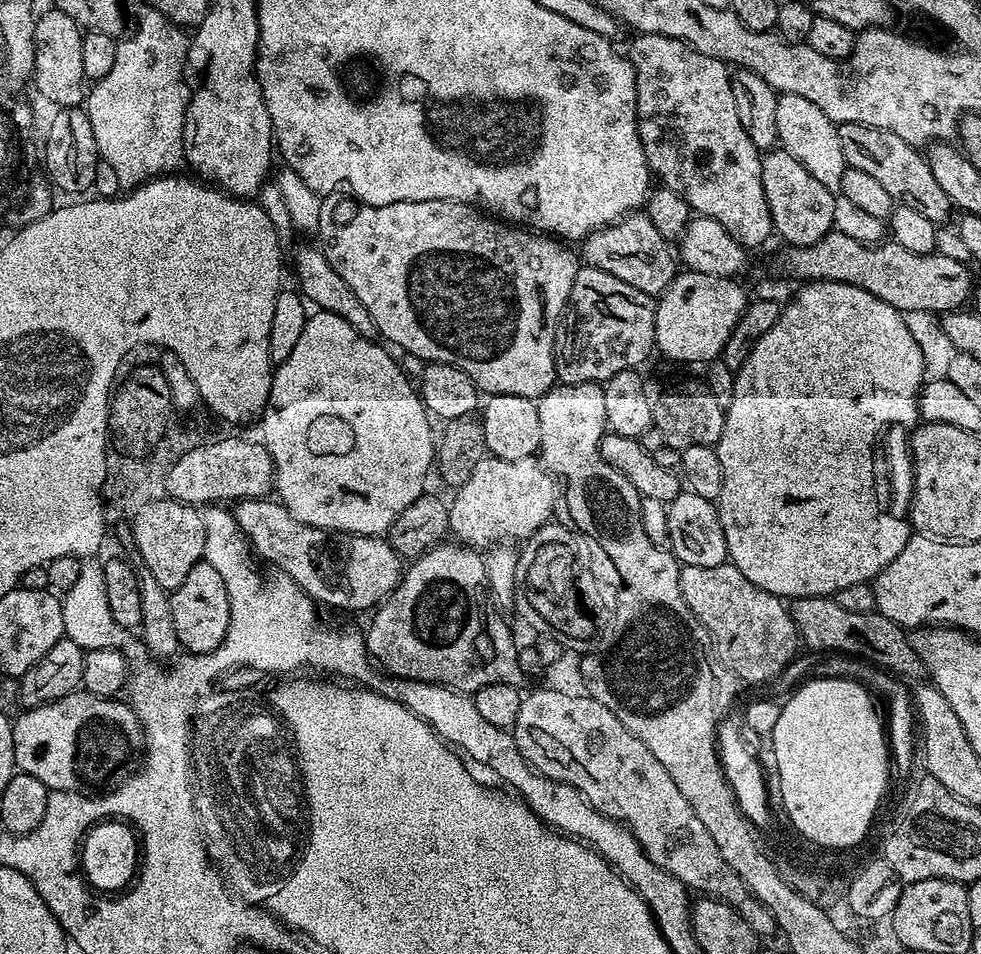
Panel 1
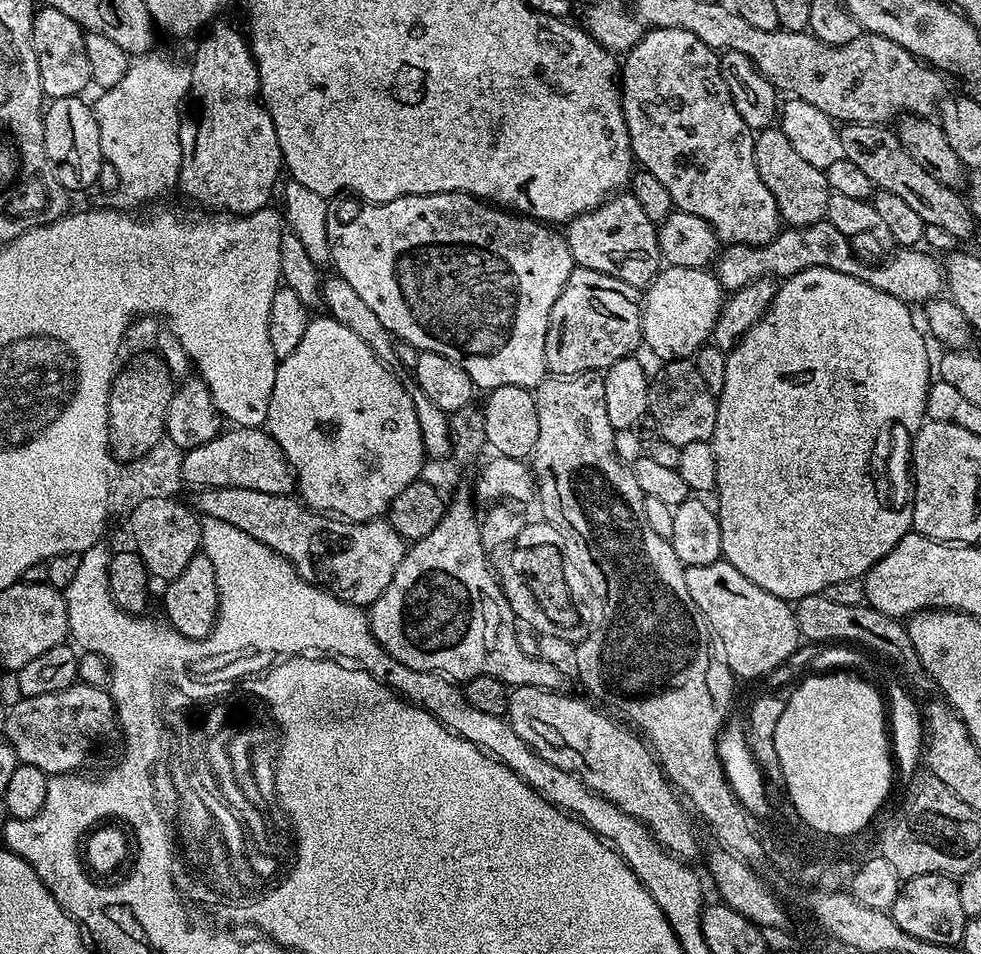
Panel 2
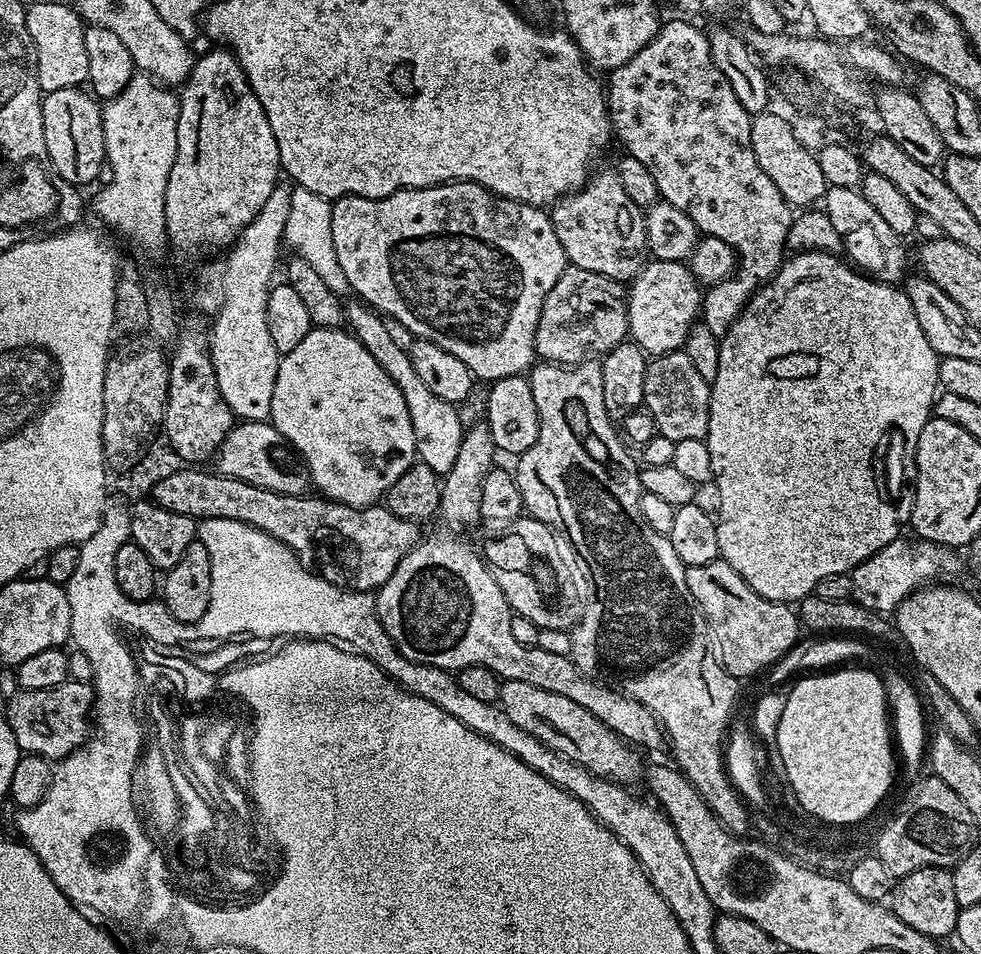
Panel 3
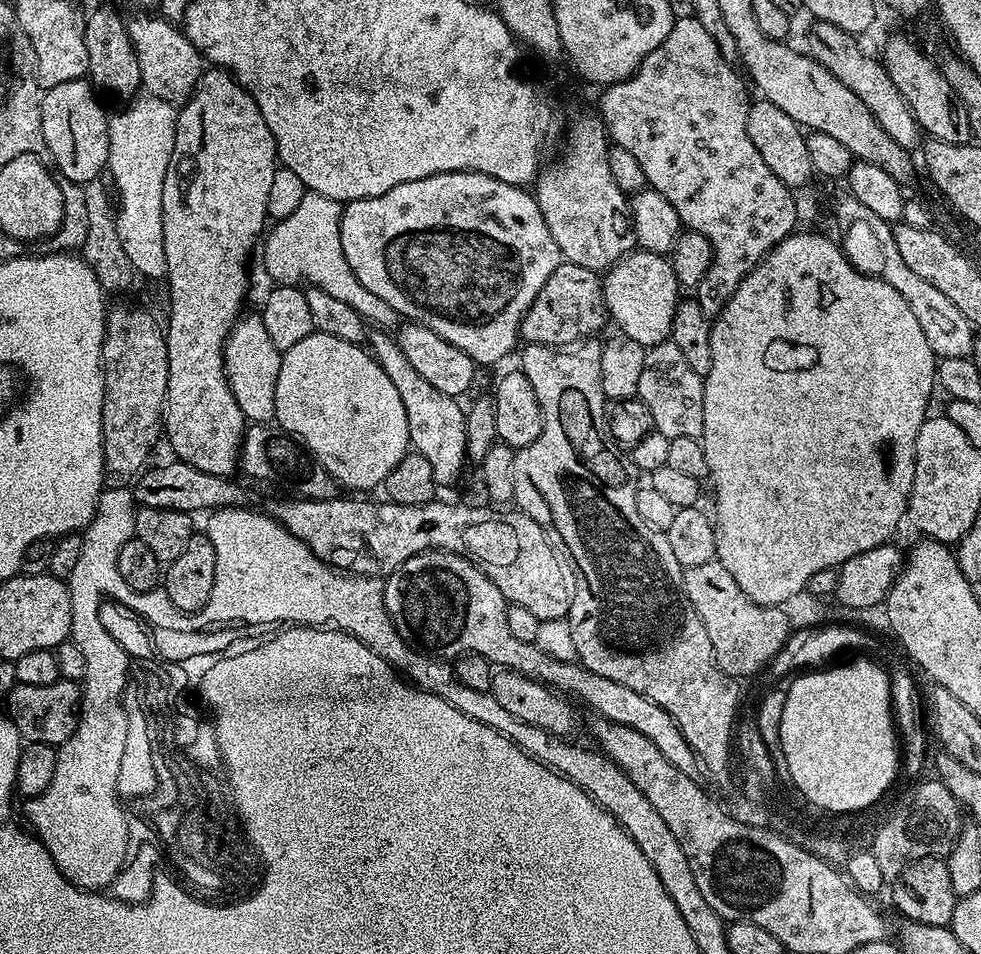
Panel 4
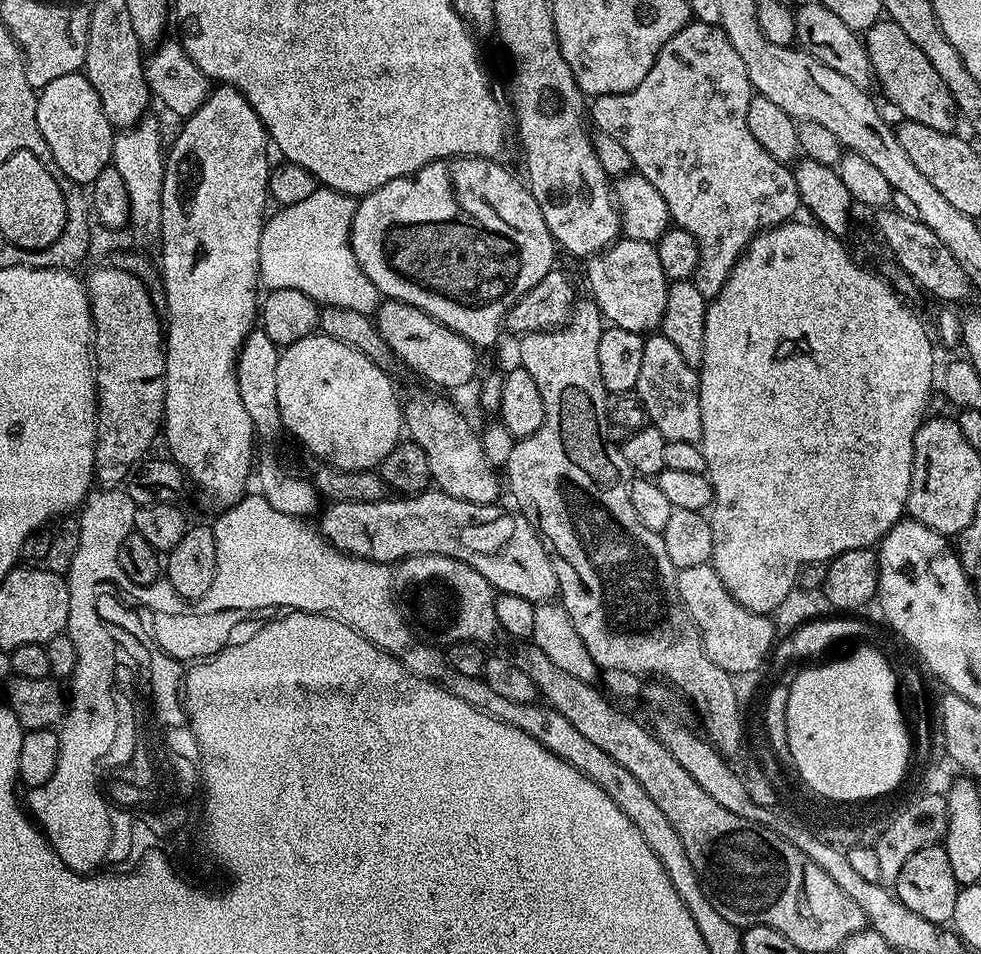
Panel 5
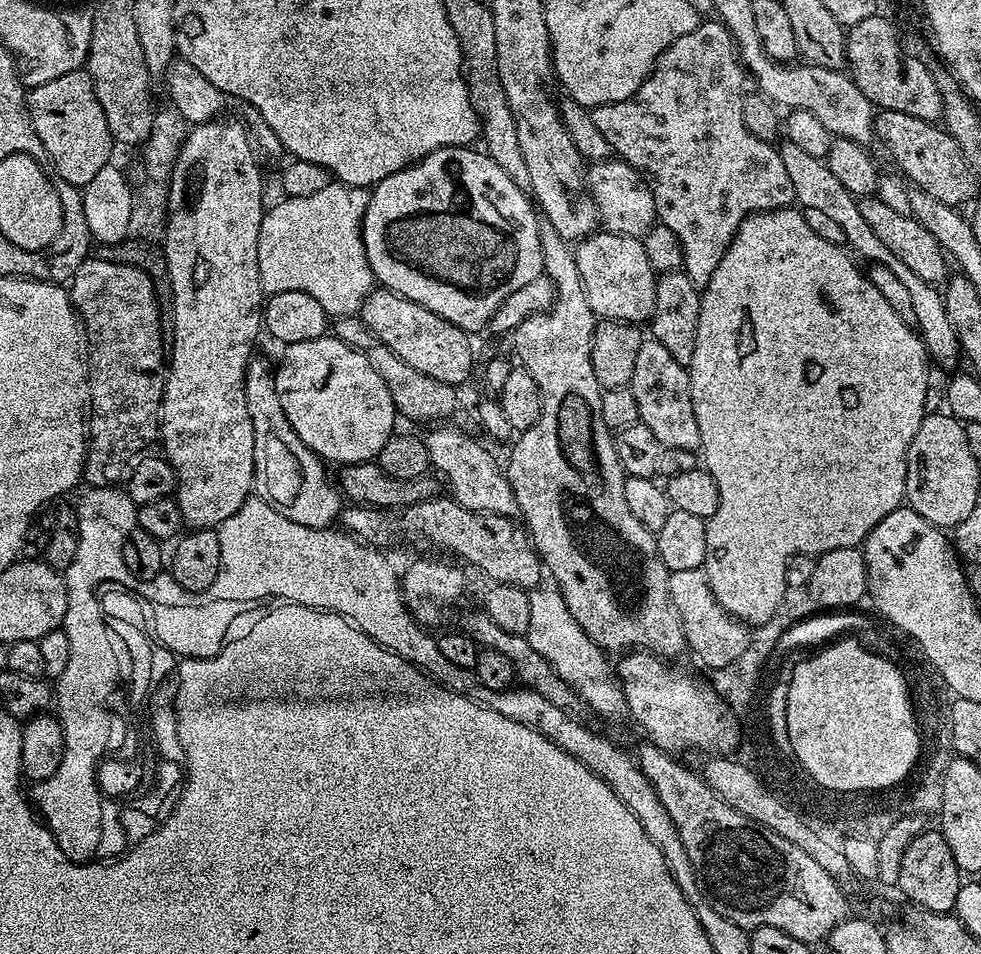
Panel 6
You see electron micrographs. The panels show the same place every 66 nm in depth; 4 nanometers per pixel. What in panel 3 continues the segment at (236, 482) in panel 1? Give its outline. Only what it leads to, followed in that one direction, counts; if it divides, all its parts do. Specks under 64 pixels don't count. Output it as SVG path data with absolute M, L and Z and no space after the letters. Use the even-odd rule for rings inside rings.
M240 420L233 423L222 446L216 451L215 461L215 471L242 482L250 482L250 486L287 496L309 495L310 477L307 467L294 455L294 449L284 439L284 435L268 420Z

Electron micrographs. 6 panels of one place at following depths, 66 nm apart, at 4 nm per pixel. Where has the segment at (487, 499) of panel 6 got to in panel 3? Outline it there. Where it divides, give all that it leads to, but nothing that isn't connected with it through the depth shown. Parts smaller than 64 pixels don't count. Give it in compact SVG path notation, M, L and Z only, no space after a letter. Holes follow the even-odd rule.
M352 298L352 301L347 301L344 318L347 331L356 336L358 342L362 342L366 350L370 350L370 354L374 354L374 362L378 362L378 366L382 366L382 370L386 370L386 374L394 378L394 386L402 390L402 398L406 398L406 410L410 410L410 426L414 426L414 442L419 463L430 466L430 470L434 470L437 476L443 478L450 470L450 466L454 466L454 458L458 458L458 446L462 446L462 438L466 431L466 425L460 420L457 405L442 402L442 398L438 398L438 394L432 393L426 386L426 382L422 382L418 370L414 370L414 362L408 357L408 352L401 350L390 338L390 330L386 330L386 319L379 312L359 299Z

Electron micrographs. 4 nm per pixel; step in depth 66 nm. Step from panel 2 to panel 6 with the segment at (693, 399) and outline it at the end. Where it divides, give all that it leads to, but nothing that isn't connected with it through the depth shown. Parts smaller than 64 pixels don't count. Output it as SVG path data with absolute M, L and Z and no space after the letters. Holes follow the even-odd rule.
M646 338L638 350L638 362L630 389L637 402L639 423L650 426L654 438L658 438L661 448L690 450L696 452L700 447L698 418L694 418L694 402L690 398L690 378L685 365L679 364L666 351L662 342Z

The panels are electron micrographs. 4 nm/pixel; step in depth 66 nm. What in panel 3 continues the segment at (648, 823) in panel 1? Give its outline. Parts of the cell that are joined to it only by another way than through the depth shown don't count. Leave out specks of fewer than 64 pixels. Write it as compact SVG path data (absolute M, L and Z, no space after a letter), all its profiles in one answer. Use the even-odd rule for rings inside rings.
M506 680L501 683L498 704L503 708L506 718L514 722L514 726L526 730L526 734L538 738L550 750L562 754L567 760L580 764L592 775L603 776L611 780L613 784L625 786L632 786L639 776L641 779L642 768L640 772L640 760L636 757L637 749L614 734L597 716L590 714L590 710L582 710L578 702L570 702L570 698L562 698L562 694L550 694L550 690L542 690L542 686L530 686L530 682Z

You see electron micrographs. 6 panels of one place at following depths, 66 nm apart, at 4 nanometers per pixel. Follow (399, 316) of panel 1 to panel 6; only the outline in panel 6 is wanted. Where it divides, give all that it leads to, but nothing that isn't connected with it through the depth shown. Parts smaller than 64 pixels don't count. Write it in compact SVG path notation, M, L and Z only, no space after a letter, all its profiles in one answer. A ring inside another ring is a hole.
M472 146L439 148L428 156L423 156L415 164L403 168L401 172L390 174L390 178L382 178L382 182L378 182L371 189L364 215L364 225L362 226L366 258L370 262L370 270L375 283L381 288L388 288L391 292L398 293L399 296L410 302L418 302L418 306L426 306L426 310L446 318L446 322L458 326L462 331L469 334L475 334L479 328L487 329L491 325L494 310L502 302L506 302L506 298L510 298L510 294L514 294L514 290L534 282L544 271L542 242L540 241L542 220L530 199L529 193L525 189L519 188L514 182L510 182L506 170L502 170L502 166L498 166L498 162L491 160L487 152L483 150L475 152L474 149L475 147Z

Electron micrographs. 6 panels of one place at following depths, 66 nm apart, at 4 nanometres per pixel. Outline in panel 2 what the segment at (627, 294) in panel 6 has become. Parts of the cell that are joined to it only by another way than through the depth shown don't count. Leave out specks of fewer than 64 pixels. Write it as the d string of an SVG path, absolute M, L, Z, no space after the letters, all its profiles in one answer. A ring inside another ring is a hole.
M661 267L642 296L643 347L648 347L660 362L695 357L711 341L725 299L724 287L708 268Z

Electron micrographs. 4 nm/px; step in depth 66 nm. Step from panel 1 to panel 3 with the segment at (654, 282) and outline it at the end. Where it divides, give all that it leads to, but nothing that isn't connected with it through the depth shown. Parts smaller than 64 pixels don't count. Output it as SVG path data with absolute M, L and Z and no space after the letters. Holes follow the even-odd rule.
M615 171L598 172L584 187L551 205L550 215L554 234L558 234L558 242L562 242L562 250L571 267L594 270L594 274L608 276L611 280L631 282L644 268L646 257L649 255L644 212L634 202L630 202L630 197L627 196Z

